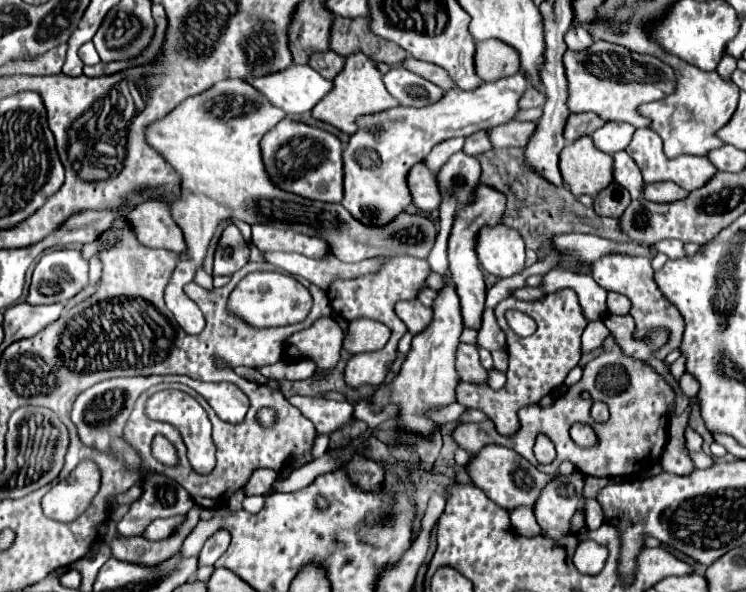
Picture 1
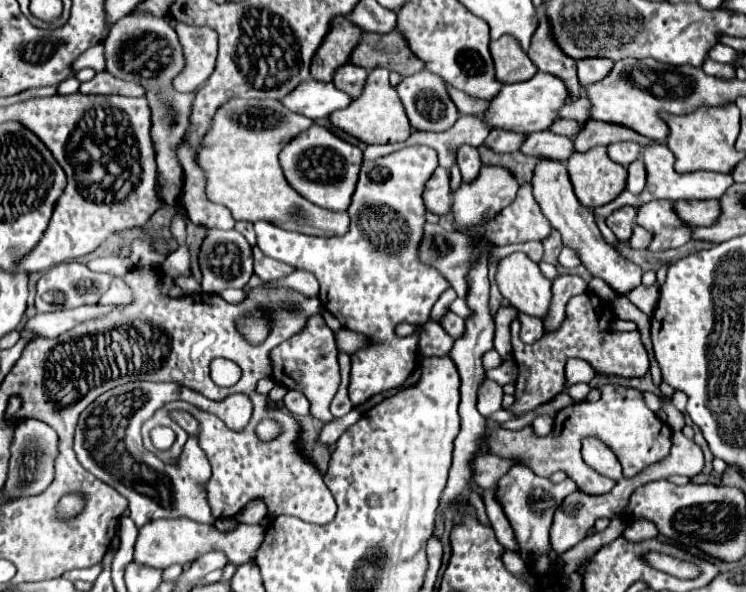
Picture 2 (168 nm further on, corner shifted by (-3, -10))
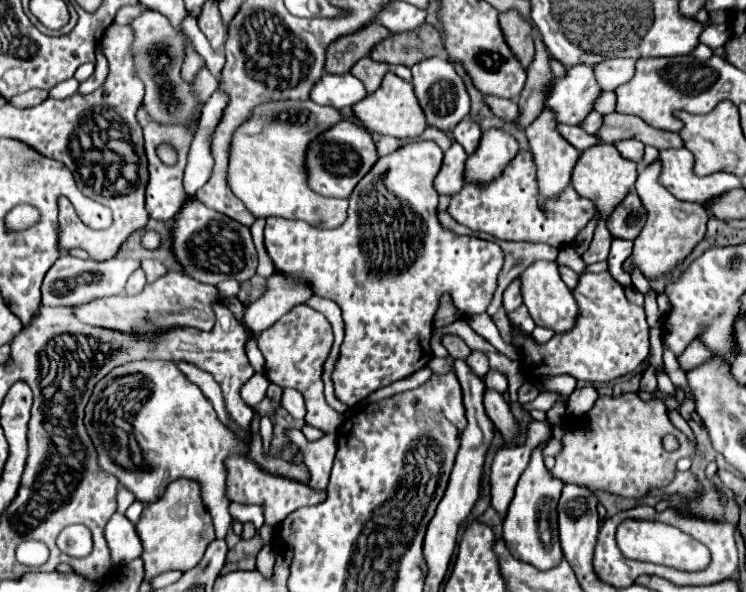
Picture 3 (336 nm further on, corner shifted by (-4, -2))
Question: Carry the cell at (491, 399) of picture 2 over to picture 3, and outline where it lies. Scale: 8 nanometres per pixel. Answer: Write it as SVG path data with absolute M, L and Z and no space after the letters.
M486 390L486 394L484 394L484 406L486 406L486 414L490 416L490 420L500 430L500 434L502 434L502 438L506 442L512 442L512 440L516 440L520 436L522 428L520 428L518 420L512 416L510 406L504 402L502 394Z

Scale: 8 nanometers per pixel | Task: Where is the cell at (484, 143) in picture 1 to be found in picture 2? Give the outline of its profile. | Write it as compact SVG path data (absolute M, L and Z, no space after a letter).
M491 130L487 140L485 140L485 146L489 150L495 150L495 152L503 154L503 152L519 150L523 140L525 140L525 134L515 134L515 132L505 132L505 130Z

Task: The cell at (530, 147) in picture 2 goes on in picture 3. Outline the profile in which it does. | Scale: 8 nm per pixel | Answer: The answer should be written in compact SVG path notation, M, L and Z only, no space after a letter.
M560 124L560 126L558 126L558 130L560 130L560 134L562 134L562 136L564 136L564 138L574 146L574 148L578 148L580 152L582 152L582 150L586 150L586 148L590 148L590 146L600 144L600 138L586 134L586 130L582 130L580 126Z

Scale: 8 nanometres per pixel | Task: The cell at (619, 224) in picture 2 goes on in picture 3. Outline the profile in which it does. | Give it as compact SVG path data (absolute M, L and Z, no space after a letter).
M632 190L632 194L628 194L628 198L620 202L620 206L616 206L616 210L610 214L610 218L606 220L606 228L614 238L634 240L644 228L644 218L644 204L640 202L640 196Z

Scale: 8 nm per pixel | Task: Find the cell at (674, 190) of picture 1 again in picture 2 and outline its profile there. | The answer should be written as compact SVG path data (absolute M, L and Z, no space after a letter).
M703 200L703 202L673 202L675 212L687 224L693 226L711 226L719 216L719 200Z

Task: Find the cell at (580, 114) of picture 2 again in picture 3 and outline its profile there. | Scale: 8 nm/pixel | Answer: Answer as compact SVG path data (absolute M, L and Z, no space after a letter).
M602 92L602 96L596 100L594 110L598 110L600 114L610 114L616 110L616 94L614 92Z

